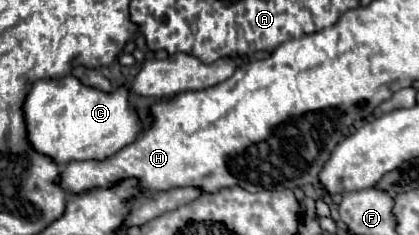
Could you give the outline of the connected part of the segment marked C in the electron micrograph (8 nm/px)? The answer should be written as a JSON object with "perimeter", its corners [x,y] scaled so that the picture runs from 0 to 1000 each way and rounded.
{"perimeter":[[[177,319],[86,345],[62,413],[57,489],[76,626],[134,677],[143,711],[167,685],[253,677],[310,617],[339,557],[334,498],[310,438],[305,370],[253,396],[229,370],[205,370]]]}

